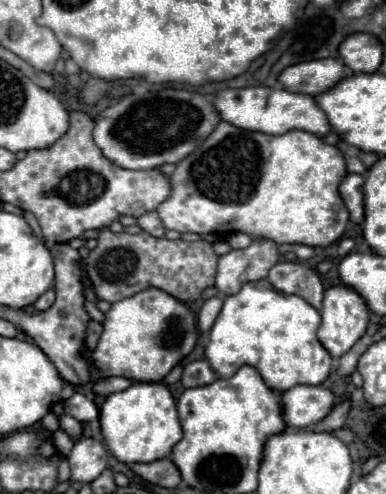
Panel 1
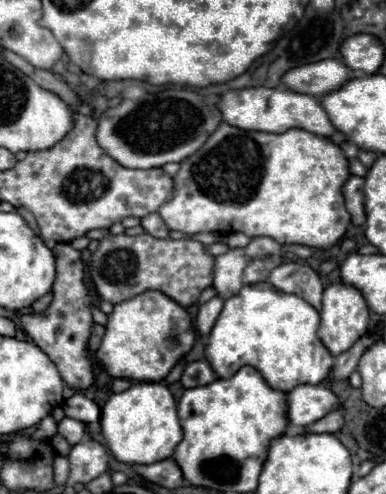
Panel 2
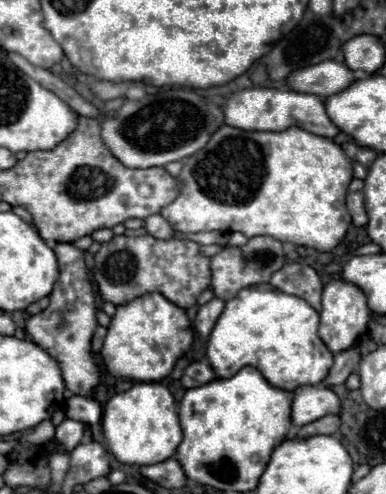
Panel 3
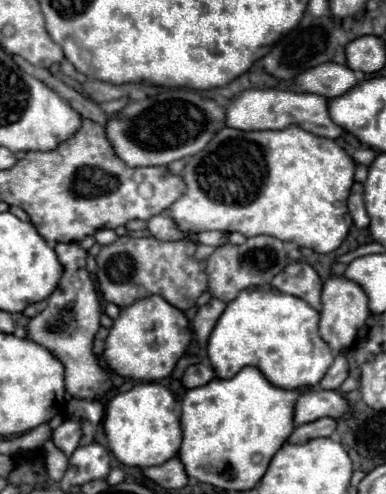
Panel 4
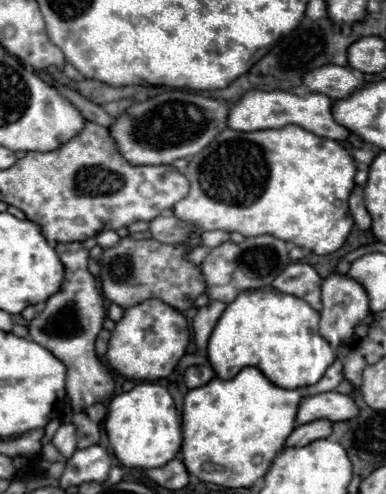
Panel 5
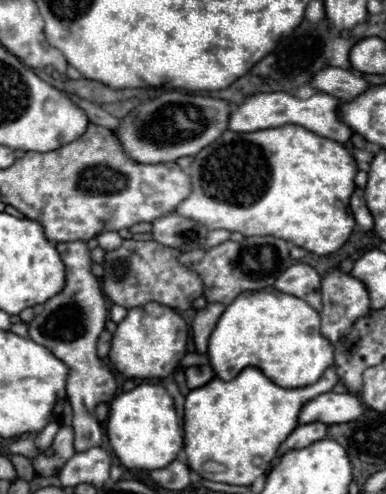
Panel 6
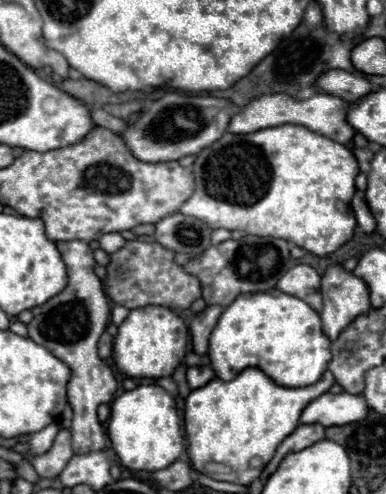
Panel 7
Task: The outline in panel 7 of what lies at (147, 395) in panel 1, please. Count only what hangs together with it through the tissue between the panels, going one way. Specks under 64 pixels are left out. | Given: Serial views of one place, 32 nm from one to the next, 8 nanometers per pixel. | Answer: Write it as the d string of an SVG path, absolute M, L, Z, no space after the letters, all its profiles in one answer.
M142 384L112 402L108 438L126 468L154 472L172 464L184 450L178 422L174 398L158 384Z

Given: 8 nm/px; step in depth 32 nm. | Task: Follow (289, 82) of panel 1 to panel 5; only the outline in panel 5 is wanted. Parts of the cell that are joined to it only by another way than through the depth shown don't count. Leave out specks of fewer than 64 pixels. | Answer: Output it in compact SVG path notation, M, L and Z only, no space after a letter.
M326 64L308 72L304 76L304 84L310 92L318 92L338 100L356 92L364 82L348 66Z

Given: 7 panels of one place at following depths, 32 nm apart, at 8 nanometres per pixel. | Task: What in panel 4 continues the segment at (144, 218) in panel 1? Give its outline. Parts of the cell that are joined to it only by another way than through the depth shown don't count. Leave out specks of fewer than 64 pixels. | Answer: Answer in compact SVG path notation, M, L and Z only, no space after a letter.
M164 214L152 216L146 224L148 224L150 234L154 238L158 238L158 240L182 240L182 238L188 238L188 232L178 230L178 226L174 224L174 220L168 218L168 216L164 216Z

